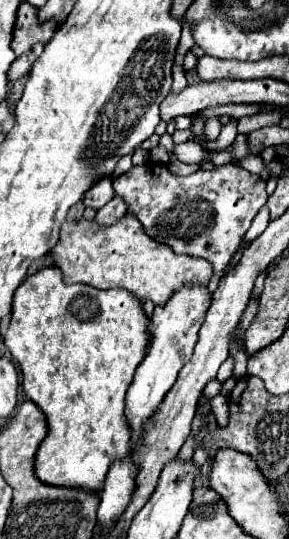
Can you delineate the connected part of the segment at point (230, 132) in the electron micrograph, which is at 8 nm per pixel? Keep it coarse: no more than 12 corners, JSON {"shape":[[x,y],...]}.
{"shape":[[236,119],[223,125],[215,141],[205,142],[207,149],[222,151],[238,135]]}

